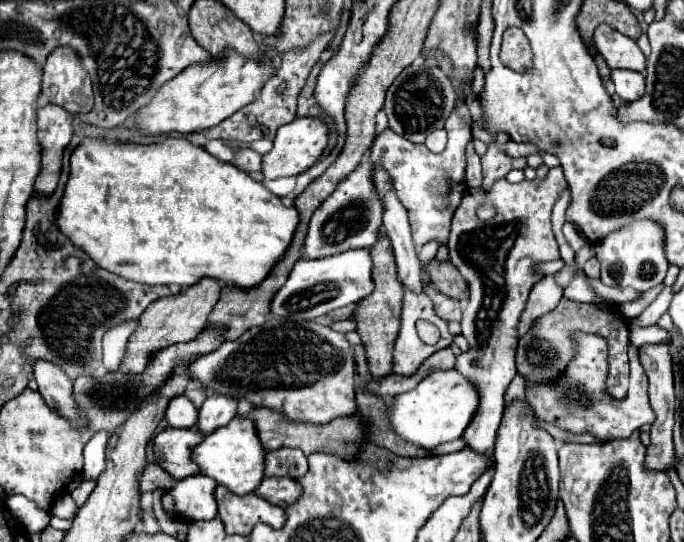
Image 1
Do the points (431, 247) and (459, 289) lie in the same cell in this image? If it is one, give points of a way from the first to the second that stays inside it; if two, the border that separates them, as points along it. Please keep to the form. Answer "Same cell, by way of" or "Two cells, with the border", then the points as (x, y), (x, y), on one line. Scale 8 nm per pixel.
Two cells, with the border (432, 285), (432, 281), (430, 280), (429, 274), (427, 273), (427, 265), (430, 265), (430, 262), (433, 259), (435, 259)

